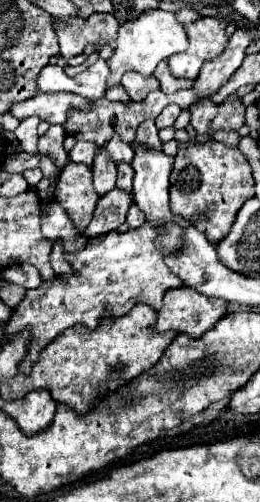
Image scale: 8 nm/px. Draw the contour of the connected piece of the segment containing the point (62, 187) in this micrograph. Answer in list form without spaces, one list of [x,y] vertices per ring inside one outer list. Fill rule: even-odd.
[[[67,163],[55,187],[55,201],[69,213],[75,227],[85,231],[99,201],[99,195],[93,189],[91,169],[83,163]]]

